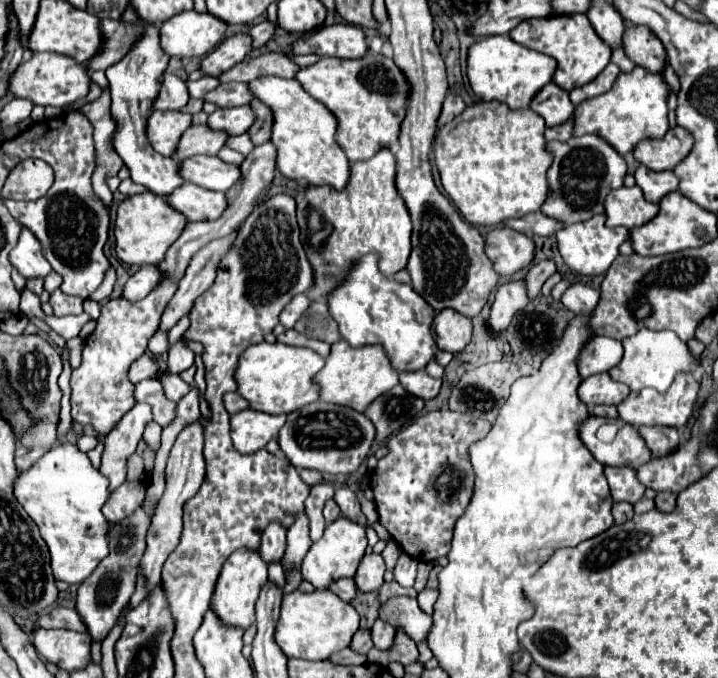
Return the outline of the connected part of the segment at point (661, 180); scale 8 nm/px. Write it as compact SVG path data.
M640 166L634 178L636 178L636 184L642 188L644 196L648 198L648 202L660 202L666 194L678 190L678 184L680 184L680 178L672 170L654 172L646 166Z

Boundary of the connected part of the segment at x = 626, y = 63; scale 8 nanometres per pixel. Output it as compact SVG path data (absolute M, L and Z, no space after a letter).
M620 48L620 50L612 50L612 62L614 62L622 72L628 72L628 70L634 68L634 62L630 62L630 60L626 58L626 54L624 54L622 48Z

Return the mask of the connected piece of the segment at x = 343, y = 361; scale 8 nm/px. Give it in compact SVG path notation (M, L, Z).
M340 340L340 342L332 344L326 364L314 376L314 382L320 388L322 402L348 406L356 412L364 412L374 398L378 398L380 394L388 392L390 388L394 388L398 384L398 374L392 370L382 346L352 348L352 346L348 346L348 342Z

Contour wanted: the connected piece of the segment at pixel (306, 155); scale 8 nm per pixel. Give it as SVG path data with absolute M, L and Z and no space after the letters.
M266 76L250 82L254 98L264 100L274 112L272 142L278 148L278 170L290 180L302 180L308 186L332 186L334 190L344 190L350 178L350 162L340 144L336 142L338 120L336 116L316 102L308 92L302 90L300 82Z

